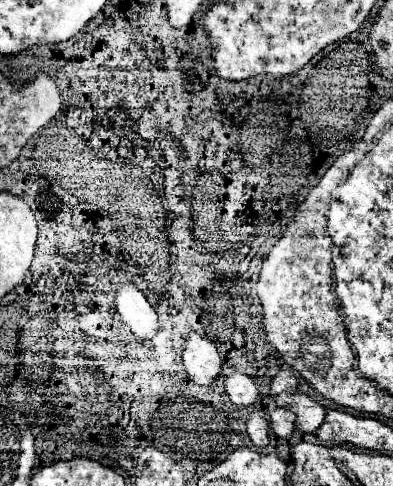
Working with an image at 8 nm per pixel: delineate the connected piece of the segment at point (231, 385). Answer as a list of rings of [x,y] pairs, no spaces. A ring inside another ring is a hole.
[[[230,375],[224,379],[226,383],[226,391],[230,401],[236,407],[250,407],[256,403],[258,397],[258,387],[254,385],[254,381],[248,375]]]

